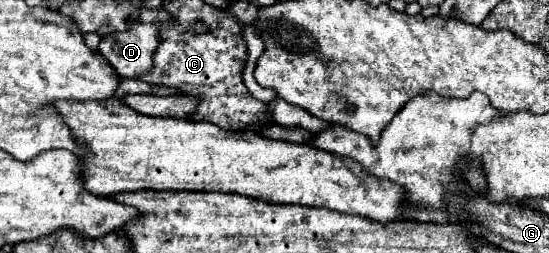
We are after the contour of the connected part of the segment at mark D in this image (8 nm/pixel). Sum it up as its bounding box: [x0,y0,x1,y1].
[99,24,159,78]

